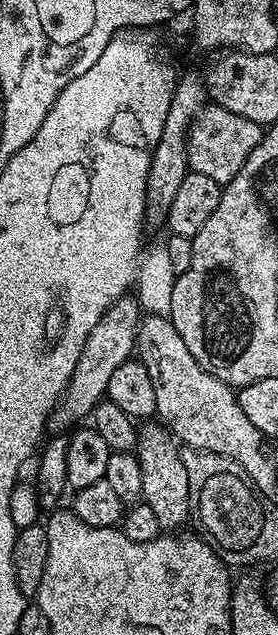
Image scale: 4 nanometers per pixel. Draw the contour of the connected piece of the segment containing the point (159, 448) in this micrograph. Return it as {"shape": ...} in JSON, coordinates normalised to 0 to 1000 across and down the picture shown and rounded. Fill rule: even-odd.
{"shape":[[[518,669],[500,674],[496,683],[489,687],[489,709],[482,712],[496,732],[511,739],[511,791],[525,795],[540,795],[540,803],[554,806],[554,814],[568,814],[568,827],[594,838],[619,839],[647,830],[662,822],[680,822],[683,806],[691,797],[683,795],[683,751],[669,751],[669,732],[662,731],[662,718],[655,715],[651,706],[640,702],[637,693],[622,690],[615,683],[586,671],[565,669],[565,672],[532,672],[547,669]]]}

